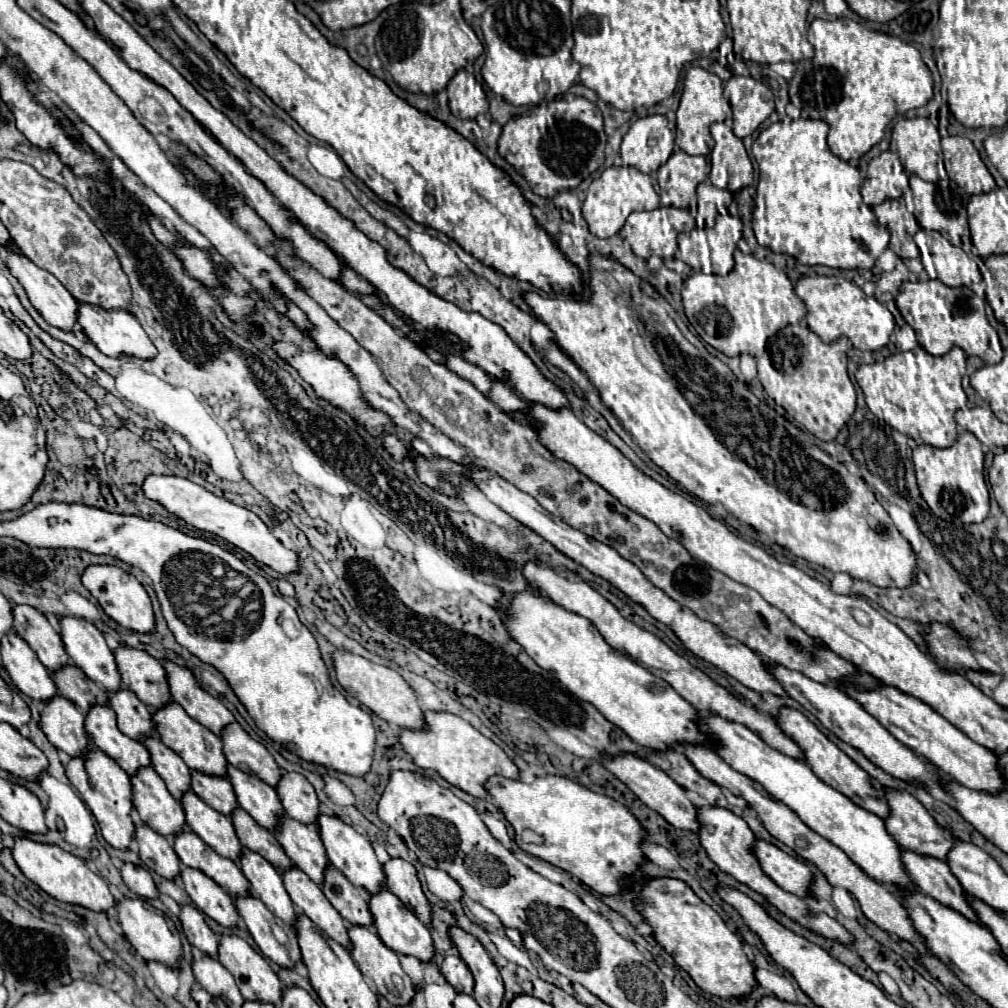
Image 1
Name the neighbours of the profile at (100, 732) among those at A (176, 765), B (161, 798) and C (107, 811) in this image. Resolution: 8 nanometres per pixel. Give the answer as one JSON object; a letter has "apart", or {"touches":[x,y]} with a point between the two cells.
{"A":{"touches":[148,751]},"B":{"touches":[139,769]},"C":{"touches":[112,759]}}

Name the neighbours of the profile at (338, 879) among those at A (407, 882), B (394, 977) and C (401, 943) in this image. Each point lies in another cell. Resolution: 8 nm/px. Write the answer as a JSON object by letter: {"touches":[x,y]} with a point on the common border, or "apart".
{"A":"apart","B":{"touches":[361,925]},"C":{"touches":[370,910]}}

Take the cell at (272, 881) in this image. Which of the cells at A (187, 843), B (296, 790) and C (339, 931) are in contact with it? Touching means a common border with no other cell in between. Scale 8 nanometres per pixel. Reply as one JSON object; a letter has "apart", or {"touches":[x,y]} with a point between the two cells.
{"A":{"touches":[245,877]},"B":"apart","C":{"touches":[288,893]}}

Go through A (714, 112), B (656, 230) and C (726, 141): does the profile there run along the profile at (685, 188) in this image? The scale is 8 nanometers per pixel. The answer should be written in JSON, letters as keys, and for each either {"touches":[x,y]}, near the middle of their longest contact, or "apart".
{"A":{"touches":[691,154]},"B":{"touches":[666,187]},"C":{"touches":[710,168]}}

